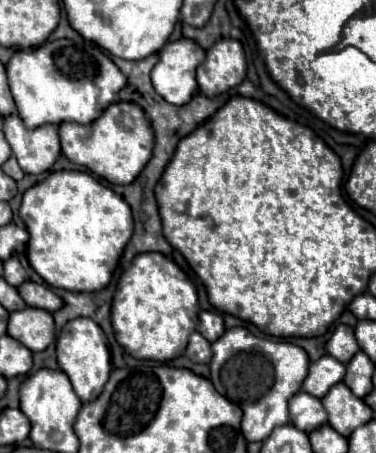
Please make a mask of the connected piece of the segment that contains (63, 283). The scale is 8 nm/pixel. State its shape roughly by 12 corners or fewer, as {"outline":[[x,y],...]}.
{"outline":[[78,170],[26,190],[30,266],[106,288],[134,230],[126,200]]}

